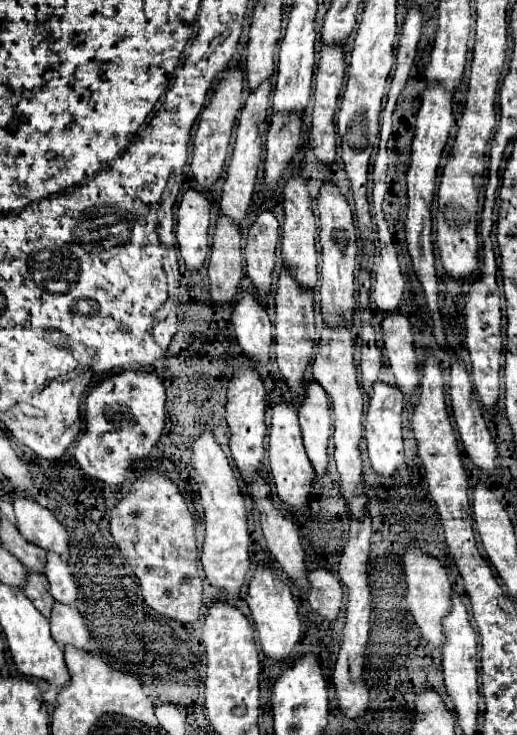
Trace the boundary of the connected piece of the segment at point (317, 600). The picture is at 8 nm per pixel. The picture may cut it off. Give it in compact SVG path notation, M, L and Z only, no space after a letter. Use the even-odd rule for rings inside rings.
M315 569L309 573L311 591L309 591L309 605L311 609L321 615L325 621L337 621L343 609L343 587L339 579L335 579L325 569Z

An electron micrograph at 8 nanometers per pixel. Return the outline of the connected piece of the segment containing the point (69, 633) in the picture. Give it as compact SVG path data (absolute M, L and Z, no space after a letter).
M55 601L49 623L51 623L51 635L59 645L73 645L77 649L89 647L89 631L83 625L83 617L77 611L77 607Z

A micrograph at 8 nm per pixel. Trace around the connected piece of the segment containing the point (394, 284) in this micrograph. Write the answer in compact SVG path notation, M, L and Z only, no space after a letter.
M393 245L381 249L381 261L373 273L373 301L383 313L391 313L399 307L405 281L399 269L397 253Z

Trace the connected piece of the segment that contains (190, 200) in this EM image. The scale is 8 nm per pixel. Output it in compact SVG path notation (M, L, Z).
M187 187L177 209L177 243L181 257L191 273L199 271L209 255L209 201L195 189Z

